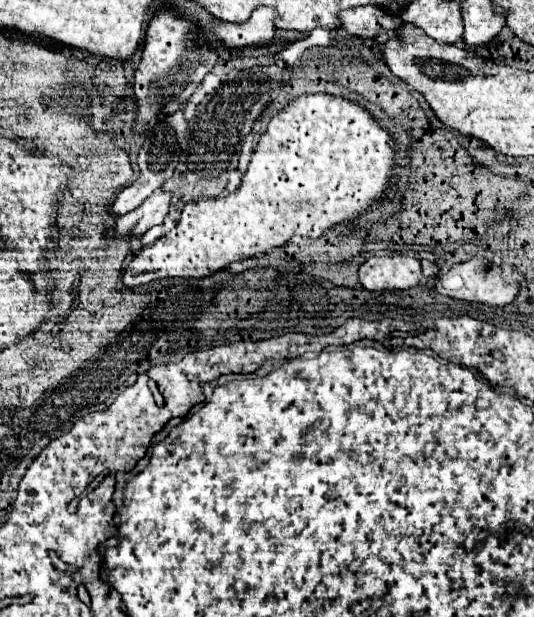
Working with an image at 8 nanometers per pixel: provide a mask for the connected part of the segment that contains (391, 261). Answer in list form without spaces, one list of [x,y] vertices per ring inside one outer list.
[[[408,255],[370,257],[360,265],[358,273],[362,287],[368,291],[410,289],[422,279],[420,261]]]

